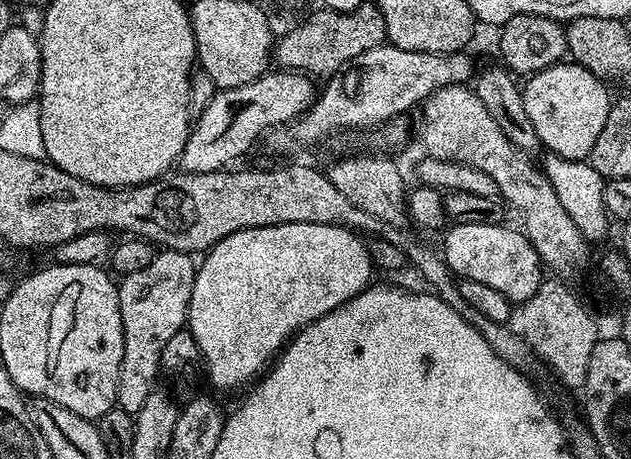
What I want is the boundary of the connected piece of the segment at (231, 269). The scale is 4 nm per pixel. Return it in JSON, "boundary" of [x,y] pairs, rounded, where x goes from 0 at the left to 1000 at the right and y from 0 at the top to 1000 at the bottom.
{"boundary":[[[452,486],[368,508],[325,549],[326,566],[312,575],[307,595],[298,719],[311,743],[319,789],[325,800],[328,791],[334,839],[371,847],[396,832],[426,797],[425,782],[445,767],[479,715],[588,623],[586,551],[582,532],[567,521],[572,519],[553,495]]]}

